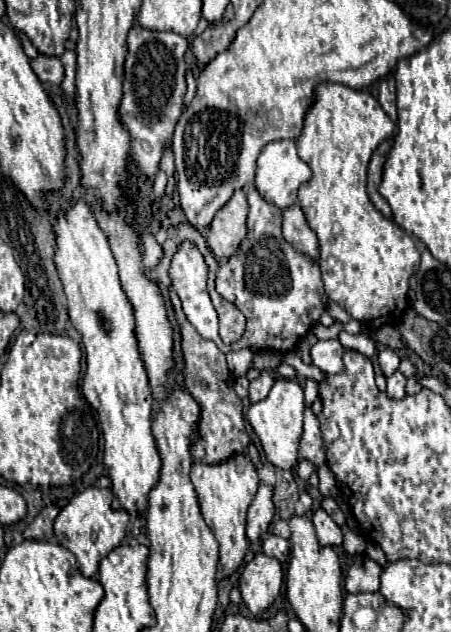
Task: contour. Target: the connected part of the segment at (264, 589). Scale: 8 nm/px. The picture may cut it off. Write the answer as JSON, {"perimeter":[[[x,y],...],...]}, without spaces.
{"perimeter":[[[255,553],[243,567],[239,577],[241,599],[253,615],[265,611],[279,595],[283,583],[281,563],[265,553]]]}

